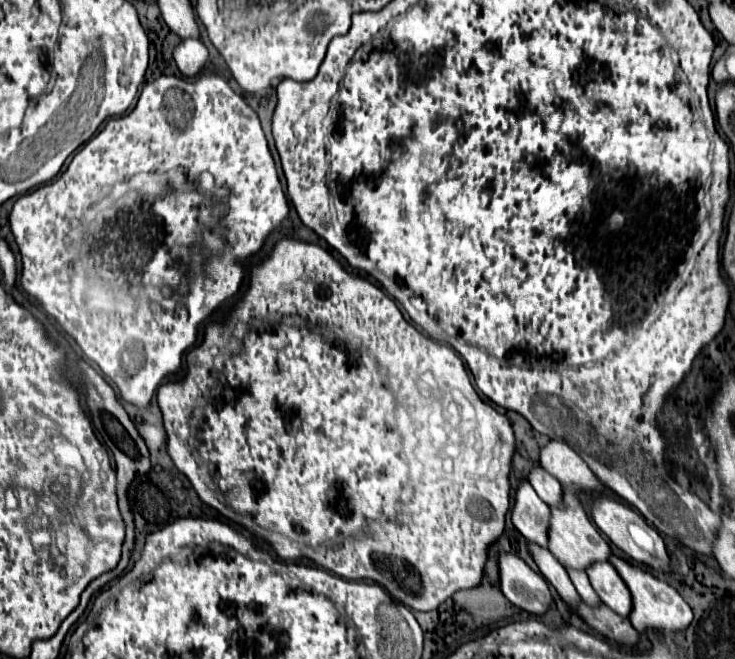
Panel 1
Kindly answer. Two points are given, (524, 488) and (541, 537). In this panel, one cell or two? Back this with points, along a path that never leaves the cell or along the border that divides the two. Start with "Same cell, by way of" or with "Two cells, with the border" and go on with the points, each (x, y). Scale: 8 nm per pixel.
Same cell, by way of (532, 513)

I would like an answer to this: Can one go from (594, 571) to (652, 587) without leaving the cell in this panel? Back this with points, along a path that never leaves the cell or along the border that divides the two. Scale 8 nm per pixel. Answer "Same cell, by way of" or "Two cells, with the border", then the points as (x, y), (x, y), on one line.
Two cells, with the border (609, 561), (630, 591), (632, 611), (629, 617)

